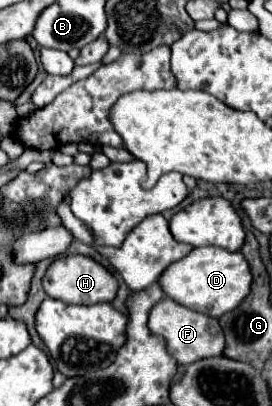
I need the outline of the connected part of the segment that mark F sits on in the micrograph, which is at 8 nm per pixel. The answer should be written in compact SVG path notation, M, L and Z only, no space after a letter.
M161 298L155 308L151 308L149 312L149 330L155 336L165 338L167 342L167 352L179 362L179 364L191 364L195 360L201 358L209 358L209 356L219 356L223 354L223 330L219 328L219 322L211 316L199 314L195 310L189 310L181 304L177 304L171 298Z

